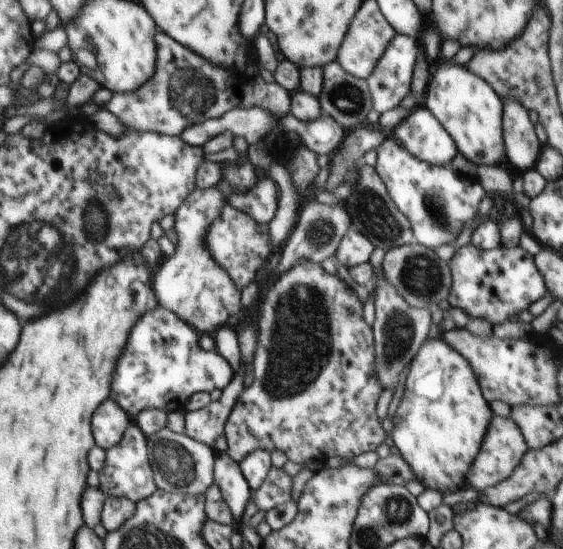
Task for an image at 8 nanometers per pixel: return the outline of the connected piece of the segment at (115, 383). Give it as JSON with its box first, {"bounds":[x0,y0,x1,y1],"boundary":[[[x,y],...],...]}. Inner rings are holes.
{"bounds":[111,307,234,416],"boundary":[[[159,307],[143,317],[141,322],[132,329],[135,334],[128,337],[128,344],[123,354],[123,366],[119,366],[117,374],[112,380],[111,398],[115,399],[130,416],[135,416],[146,408],[158,408],[170,413],[185,408],[187,402],[195,392],[211,392],[215,388],[223,390],[234,377],[233,367],[216,350],[207,354],[199,346],[198,332],[178,317],[174,311],[168,311],[166,307]]]}

